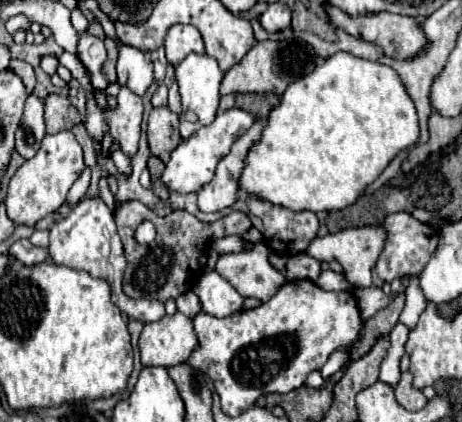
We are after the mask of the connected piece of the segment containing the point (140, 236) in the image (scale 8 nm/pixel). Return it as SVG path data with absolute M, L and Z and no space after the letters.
M143 221L135 231L135 239L141 245L150 245L156 237L156 229L150 221Z

